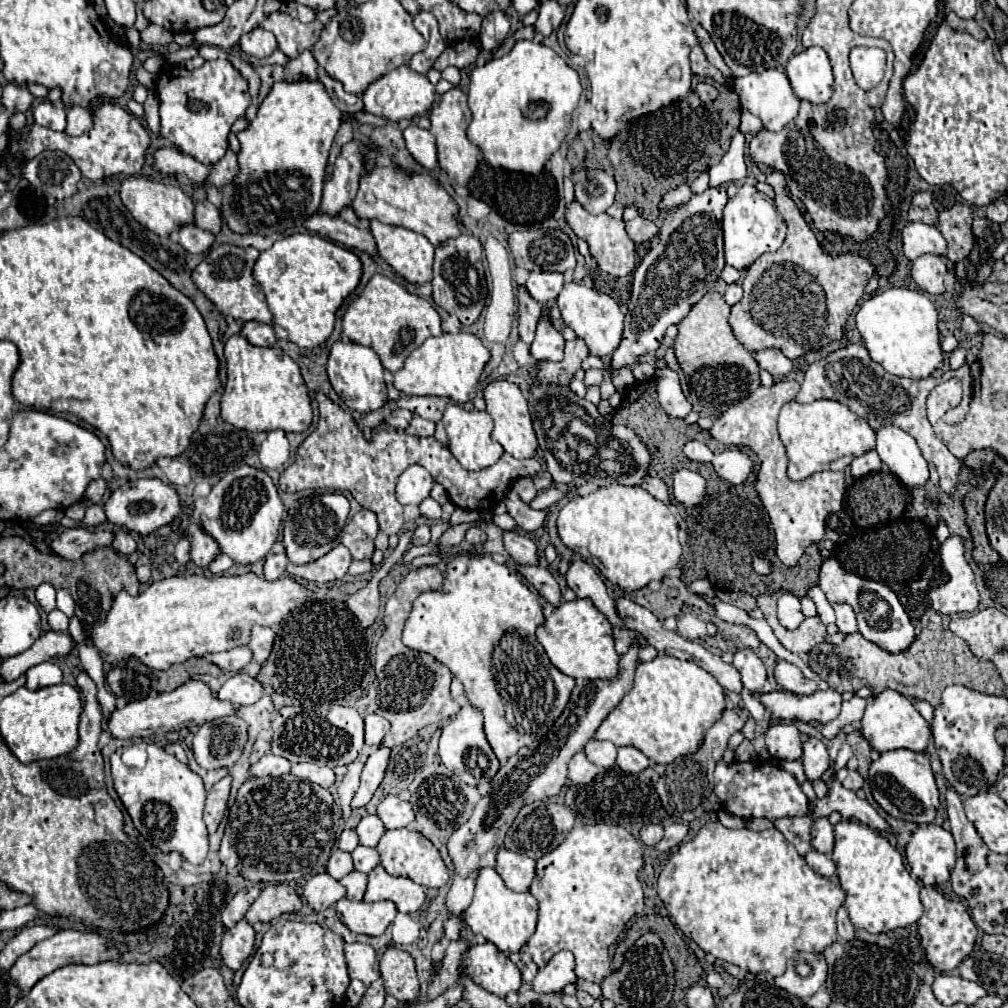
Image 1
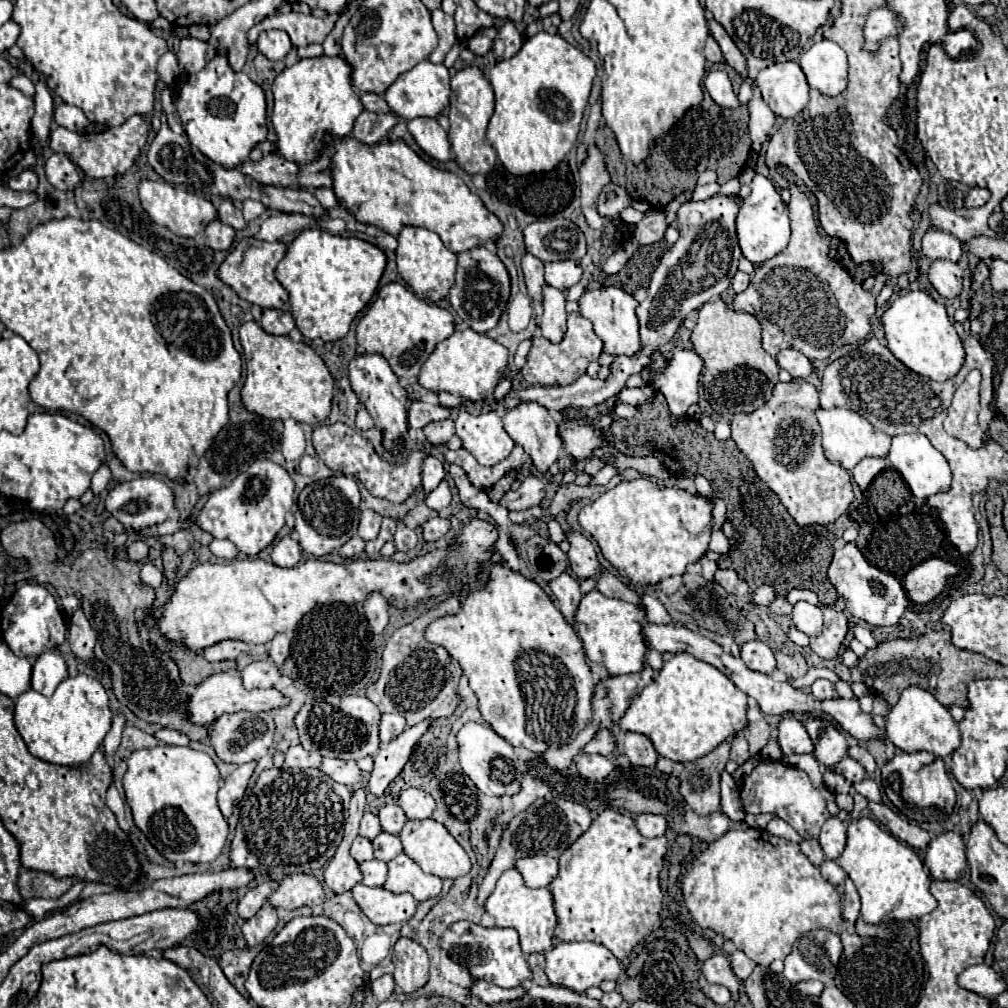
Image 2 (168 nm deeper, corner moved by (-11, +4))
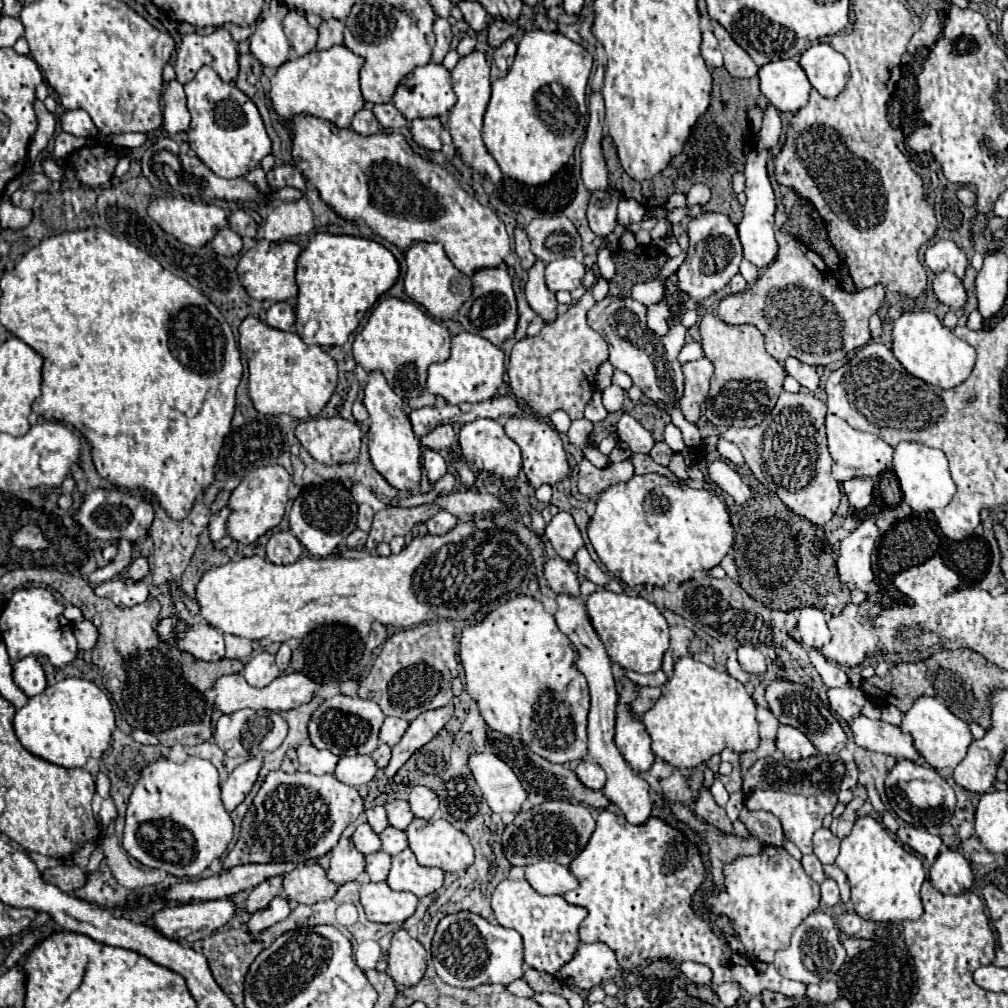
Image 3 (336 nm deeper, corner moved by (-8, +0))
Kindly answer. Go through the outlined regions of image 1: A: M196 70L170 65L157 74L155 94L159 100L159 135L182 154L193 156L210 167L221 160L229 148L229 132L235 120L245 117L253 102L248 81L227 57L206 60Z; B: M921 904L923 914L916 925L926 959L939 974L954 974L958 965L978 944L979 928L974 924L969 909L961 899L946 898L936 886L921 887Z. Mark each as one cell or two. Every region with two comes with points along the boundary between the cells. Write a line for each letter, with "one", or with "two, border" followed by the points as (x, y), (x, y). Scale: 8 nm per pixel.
A: one
B: one

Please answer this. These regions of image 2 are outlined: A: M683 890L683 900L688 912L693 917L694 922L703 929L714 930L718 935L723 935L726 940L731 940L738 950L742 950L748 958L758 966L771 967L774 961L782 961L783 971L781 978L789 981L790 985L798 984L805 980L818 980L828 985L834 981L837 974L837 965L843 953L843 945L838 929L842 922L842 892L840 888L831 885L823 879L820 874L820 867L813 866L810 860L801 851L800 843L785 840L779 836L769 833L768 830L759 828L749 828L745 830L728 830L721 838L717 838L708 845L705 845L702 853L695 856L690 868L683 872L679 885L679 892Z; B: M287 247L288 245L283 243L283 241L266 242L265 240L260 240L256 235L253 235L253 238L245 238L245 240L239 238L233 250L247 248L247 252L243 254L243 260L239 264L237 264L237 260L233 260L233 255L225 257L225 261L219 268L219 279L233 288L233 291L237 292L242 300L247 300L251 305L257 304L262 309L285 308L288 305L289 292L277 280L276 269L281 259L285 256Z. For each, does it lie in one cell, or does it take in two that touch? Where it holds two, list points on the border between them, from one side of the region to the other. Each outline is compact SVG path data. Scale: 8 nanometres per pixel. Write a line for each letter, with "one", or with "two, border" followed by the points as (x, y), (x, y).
A: two, border (838, 933), (825, 927), (808, 929), (791, 945), (790, 950), (782, 960)
B: one

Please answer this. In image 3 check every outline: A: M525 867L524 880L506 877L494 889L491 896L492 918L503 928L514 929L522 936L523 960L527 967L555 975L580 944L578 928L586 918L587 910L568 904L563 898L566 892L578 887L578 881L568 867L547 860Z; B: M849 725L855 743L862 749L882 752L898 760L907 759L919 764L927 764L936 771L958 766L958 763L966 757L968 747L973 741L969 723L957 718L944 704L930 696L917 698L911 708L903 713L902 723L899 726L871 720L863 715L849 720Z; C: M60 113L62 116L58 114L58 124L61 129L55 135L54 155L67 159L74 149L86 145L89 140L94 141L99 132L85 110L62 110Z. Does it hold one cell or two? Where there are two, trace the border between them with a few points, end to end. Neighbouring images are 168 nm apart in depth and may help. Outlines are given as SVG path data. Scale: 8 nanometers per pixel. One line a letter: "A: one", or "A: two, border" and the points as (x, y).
A: two, border (525, 878), (527, 883), (540, 893), (562, 895)
B: two, border (898, 727), (910, 737), (914, 749), (924, 763)
C: two, border (60, 130), (83, 136), (88, 140)

